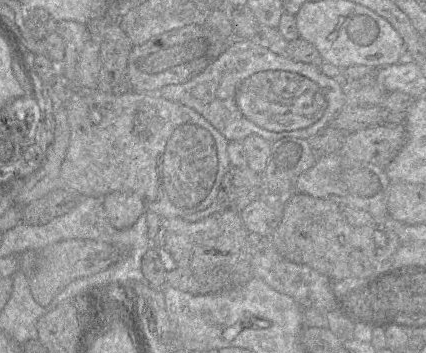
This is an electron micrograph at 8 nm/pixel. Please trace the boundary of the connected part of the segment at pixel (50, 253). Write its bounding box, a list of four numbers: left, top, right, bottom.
[30,239,118,306]

